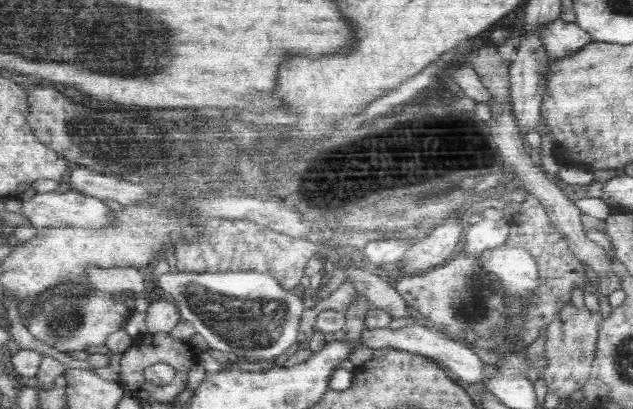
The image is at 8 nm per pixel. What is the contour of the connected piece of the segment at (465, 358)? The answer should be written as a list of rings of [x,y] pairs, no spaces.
[[[425,322],[422,324],[412,324],[407,327],[394,330],[393,328],[376,328],[365,329],[362,336],[364,344],[370,346],[372,350],[380,350],[383,348],[394,348],[403,351],[412,352],[413,354],[422,354],[424,357],[441,363],[450,368],[452,372],[460,379],[460,382],[466,384],[478,384],[479,388],[483,388],[484,382],[490,379],[490,375],[484,372],[484,362],[482,358],[471,350],[470,347],[462,345],[460,341],[453,341],[437,329],[430,328]]]

